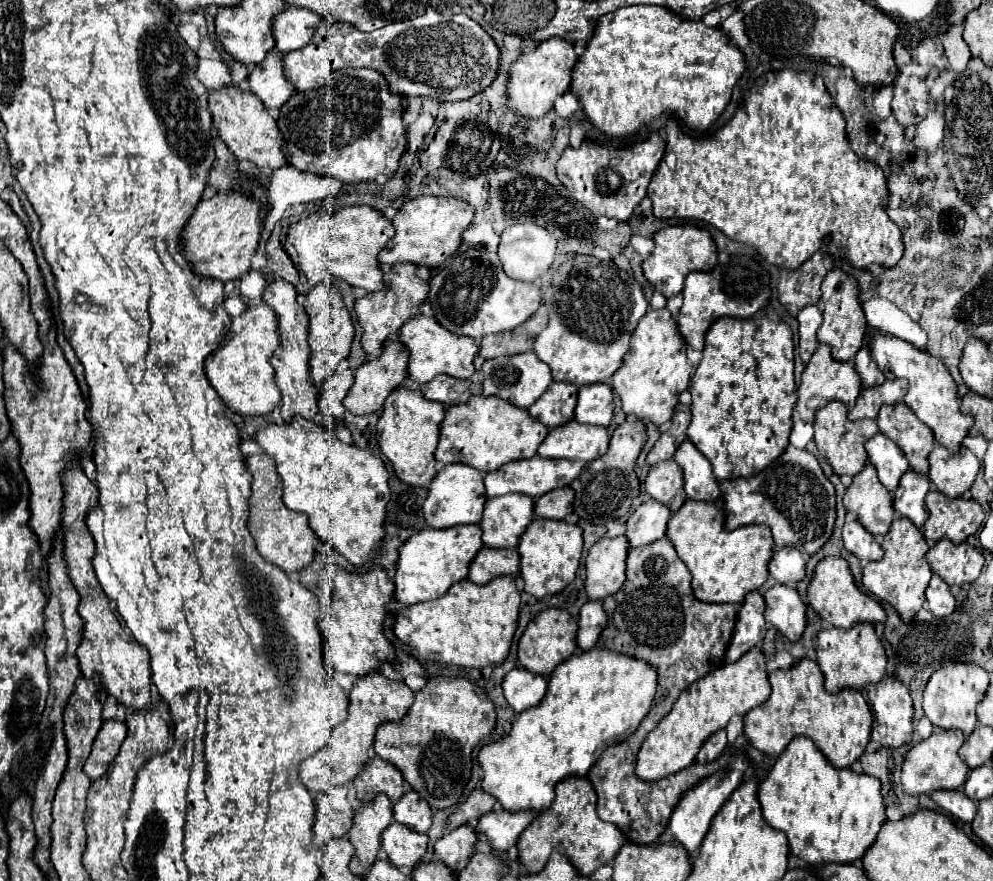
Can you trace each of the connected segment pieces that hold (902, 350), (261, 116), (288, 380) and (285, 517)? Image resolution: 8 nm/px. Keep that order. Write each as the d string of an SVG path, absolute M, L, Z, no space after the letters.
M874 333L872 337L868 337L868 343L872 347L872 357L876 359L878 367L886 375L886 379L898 379L898 377L908 379L908 393L904 397L904 403L916 413L916 417L922 423L926 423L932 429L936 441L940 445L944 445L946 449L952 449L952 453L956 449L960 449L962 439L968 435L970 427L974 425L974 419L960 413L956 383L954 383L952 375L948 373L948 369L942 365L942 361L932 357L930 353L916 349L914 345L910 345L898 337Z
M230 85L222 91L210 91L208 105L220 139L238 157L238 161L250 161L258 169L280 169L288 165L284 139L280 137L280 129L276 129L276 119L264 109L264 103L254 93L244 93L236 85Z
M274 281L268 285L264 293L264 301L276 311L278 315L278 333L280 333L280 349L272 357L272 365L276 369L276 385L282 393L282 417L284 421L292 421L296 415L302 415L314 423L322 423L330 429L336 429L336 423L330 423L330 417L324 417L318 409L318 389L310 381L310 345L306 341L308 335L308 315L304 307L296 301L296 289L286 281Z
M266 453L246 457L246 467L254 477L252 495L248 501L248 505L250 505L248 525L256 539L258 551L270 563L278 565L286 573L298 573L298 571L306 569L314 559L314 551L316 551L314 545L318 543L316 533L312 533L312 529L308 527L308 517L304 513L290 511L282 503L282 481L280 481L280 475L276 473L276 463Z

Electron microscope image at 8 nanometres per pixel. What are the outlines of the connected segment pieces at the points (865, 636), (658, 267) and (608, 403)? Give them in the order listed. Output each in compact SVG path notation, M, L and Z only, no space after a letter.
M858 623L848 631L842 629L822 629L816 639L816 655L818 665L826 677L826 689L830 693L838 693L840 689L864 689L870 683L878 683L886 677L886 651L878 635L874 633L874 625Z
M674 225L654 233L654 251L642 261L642 273L648 283L660 291L666 299L682 291L684 279L690 271L712 271L716 265L716 245L706 229L694 225Z
M584 385L578 391L576 421L608 427L614 417L614 393L608 385Z

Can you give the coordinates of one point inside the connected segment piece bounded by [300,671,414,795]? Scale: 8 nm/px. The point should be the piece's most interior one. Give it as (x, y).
(374, 700)

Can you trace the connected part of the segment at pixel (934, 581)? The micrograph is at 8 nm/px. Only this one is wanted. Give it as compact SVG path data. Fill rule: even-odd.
M934 575L930 579L930 585L926 589L926 599L928 599L928 609L936 617L948 617L956 607L956 601L954 601L948 585L938 575Z

